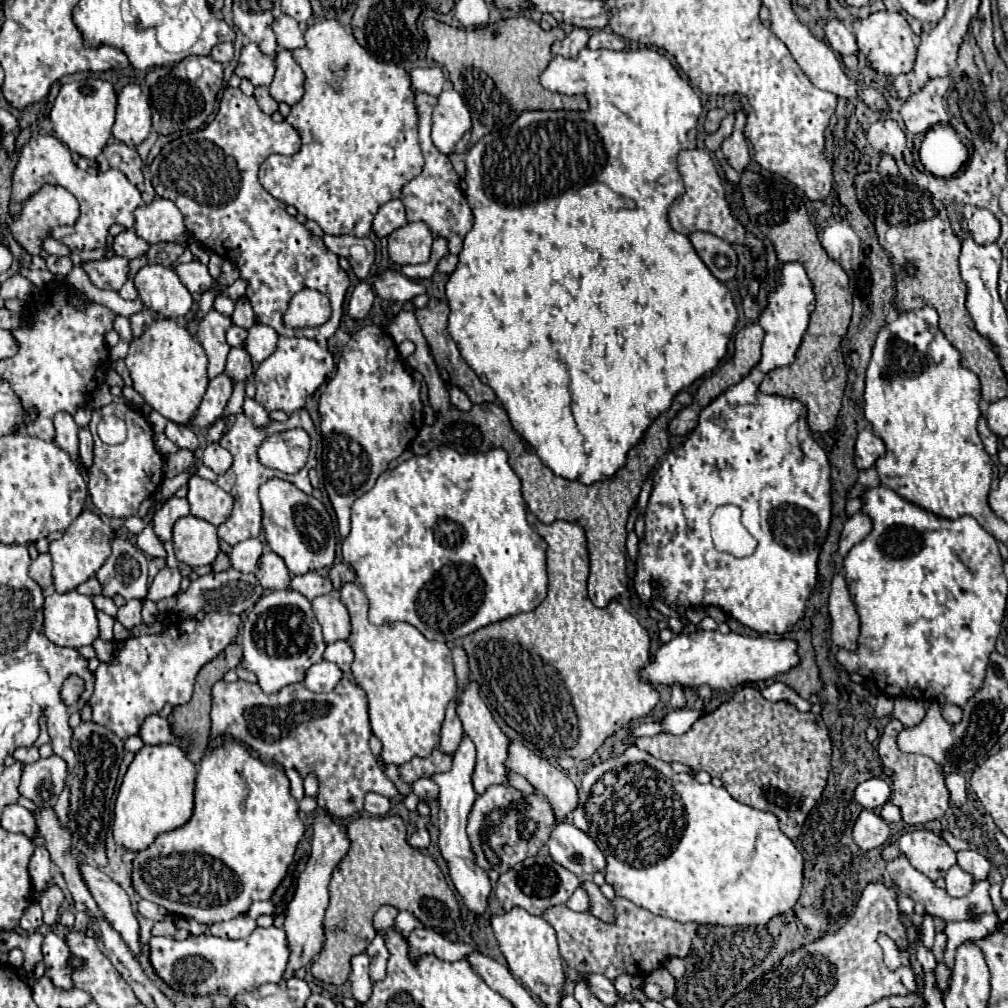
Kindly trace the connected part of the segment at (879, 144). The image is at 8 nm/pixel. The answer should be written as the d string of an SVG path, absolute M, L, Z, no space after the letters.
M878 120L868 130L868 142L874 150L890 154L896 158L896 164L900 168L901 177L910 182L915 181L914 170L902 160L902 152L906 148L906 138L900 126L894 120Z

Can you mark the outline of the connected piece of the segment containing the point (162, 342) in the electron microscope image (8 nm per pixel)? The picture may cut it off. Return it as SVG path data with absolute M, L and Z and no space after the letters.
M152 320L146 324L142 338L132 340L126 366L134 382L134 390L164 418L190 426L208 388L208 356L192 334L176 320Z

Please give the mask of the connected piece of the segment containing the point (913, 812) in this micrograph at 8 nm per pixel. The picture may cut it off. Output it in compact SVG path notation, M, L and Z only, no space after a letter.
M892 720L882 736L880 736L880 744L878 744L878 754L882 764L892 770L892 796L890 802L896 804L902 810L902 820L906 824L918 826L918 824L926 824L930 820L942 818L946 814L946 810L950 808L950 794L946 788L946 776L944 772L938 768L938 764L934 764L934 760L930 760L928 756L918 756L918 754L904 754L898 750L898 734L902 732L902 724L898 724L898 720Z

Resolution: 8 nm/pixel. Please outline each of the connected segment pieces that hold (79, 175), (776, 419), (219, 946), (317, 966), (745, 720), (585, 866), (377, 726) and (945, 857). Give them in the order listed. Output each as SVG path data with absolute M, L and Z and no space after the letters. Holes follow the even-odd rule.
M38 136L38 140L32 138L32 142L24 144L20 162L12 176L12 196L10 196L8 216L18 218L24 202L30 200L30 196L34 196L34 192L38 192L44 184L54 184L54 186L66 188L80 204L80 216L78 216L76 224L64 226L64 228L56 226L50 232L50 236L54 240L66 244L70 250L104 248L110 226L120 224L130 230L134 226L134 210L142 204L138 188L134 184L130 184L126 180L126 176L122 176L122 172L108 170L108 172L102 172L102 178L100 178L100 174L94 176L94 174L88 174L86 170L80 170L74 164L72 152L66 148L66 144L54 136Z
M780 264L776 268L776 280L778 282L774 290L768 292L766 308L758 318L758 324L766 332L762 360L740 384L728 388L700 412L698 428L680 448L666 454L654 474L656 480L652 478L650 504L644 514L646 530L644 540L640 542L633 584L636 595L646 606L652 606L654 589L651 583L656 580L662 586L664 600L670 606L718 606L740 624L760 634L786 634L804 616L806 600L818 582L818 554L826 540L832 518L830 466L826 466L826 472L818 472L818 478L802 478L800 466L804 452L800 446L792 446L786 440L786 430L804 414L804 404L792 398L766 396L758 390L758 384L768 372L794 362L796 350L816 304L814 286L802 264ZM728 502L734 502L744 510L742 524L758 538L758 548L750 558L738 560L730 554L718 554L712 544L708 518L716 506Z
M274 926L256 928L242 940L224 940L212 934L188 936L182 942L172 936L152 936L150 940L150 964L166 984L186 994L220 992L231 1001L244 990L254 990L266 982L280 982L284 978L288 958L290 946L286 944L286 932Z
M360 816L348 826L348 836L352 842L350 850L332 872L332 880L328 886L330 904L326 908L326 918L324 918L326 942L320 952L320 958L312 964L314 978L326 984L336 984L336 986L342 986L344 982L348 982L352 956L356 956L358 952L364 952L370 940L376 936L372 918L378 912L378 908L382 908L384 904L394 906L398 910L406 910L412 916L416 916L426 928L442 930L444 934L454 932L456 924L460 922L460 904L454 892L448 888L442 870L438 868L438 864L432 860L430 854L408 846L406 826L400 816Z
M744 686L718 710L704 714L686 734L682 736L656 734L652 738L638 738L636 746L668 764L680 762L694 770L704 770L710 776L718 776L734 800L764 812L772 812L780 820L780 830L790 840L796 840L800 836L802 824L808 812L820 800L828 780L830 756L832 756L828 728L820 714L814 714L814 712L802 714L786 702L772 704L760 694L758 688L752 688L752 686Z
M572 822L556 824L548 840L550 856L578 878L606 870L606 858L590 836L578 830Z
M344 584L340 598L352 620L348 644L354 650L352 674L368 696L372 732L382 742L386 764L402 766L414 756L426 758L438 746L448 702L458 694L452 652L444 642L426 640L412 624L394 622L376 626L368 620L368 600L356 584Z
M930 830L906 832L900 836L900 840L888 844L882 852L886 862L898 854L906 854L910 864L930 880L944 878L946 872L956 864L956 852L942 840L940 834L934 834Z

